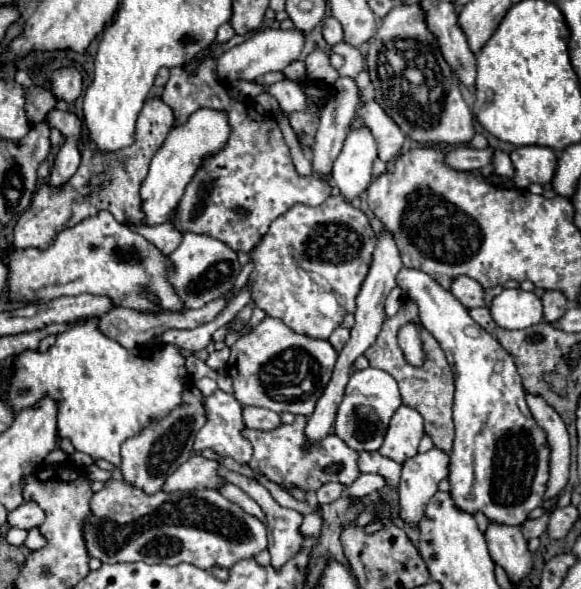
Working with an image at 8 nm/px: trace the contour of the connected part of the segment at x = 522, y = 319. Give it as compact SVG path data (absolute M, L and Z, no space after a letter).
M504 290L492 300L492 318L500 328L518 330L540 324L544 320L542 302L534 292Z

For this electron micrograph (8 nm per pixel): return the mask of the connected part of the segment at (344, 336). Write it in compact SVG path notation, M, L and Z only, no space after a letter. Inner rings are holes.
M338 326L338 328L332 332L332 336L328 338L328 342L340 352L340 350L344 348L344 344L348 342L348 338L350 338L350 330L346 330L344 326Z

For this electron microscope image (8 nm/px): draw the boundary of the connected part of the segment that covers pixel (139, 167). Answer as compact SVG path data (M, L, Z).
M154 96L144 102L144 108L136 122L132 146L116 152L102 152L94 146L90 136L86 136L82 142L82 162L76 174L58 188L46 182L36 190L30 208L18 218L14 226L14 246L46 248L60 230L76 226L78 222L96 216L102 210L108 210L120 224L144 226L146 220L142 212L140 186L148 174L148 164L150 158L154 156L154 150L160 148L160 142L164 142L164 138L172 128L174 128L174 112L170 110L168 104L164 104L158 96Z

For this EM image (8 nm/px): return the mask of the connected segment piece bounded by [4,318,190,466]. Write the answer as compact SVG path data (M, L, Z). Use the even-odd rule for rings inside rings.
M92 318L86 324L76 324L74 328L62 332L60 346L54 344L44 354L38 350L24 350L22 354L16 354L12 360L8 398L4 402L14 414L18 414L26 408L38 406L42 398L50 396L58 404L58 436L68 438L78 452L90 454L94 460L102 458L120 466L122 442L138 434L138 430L148 426L152 418L160 418L166 410L178 406L178 402L182 402L180 392L186 386L190 386L190 378L178 348L162 344L160 348L144 348L144 352L126 350L118 342L106 338L98 330L96 318Z

